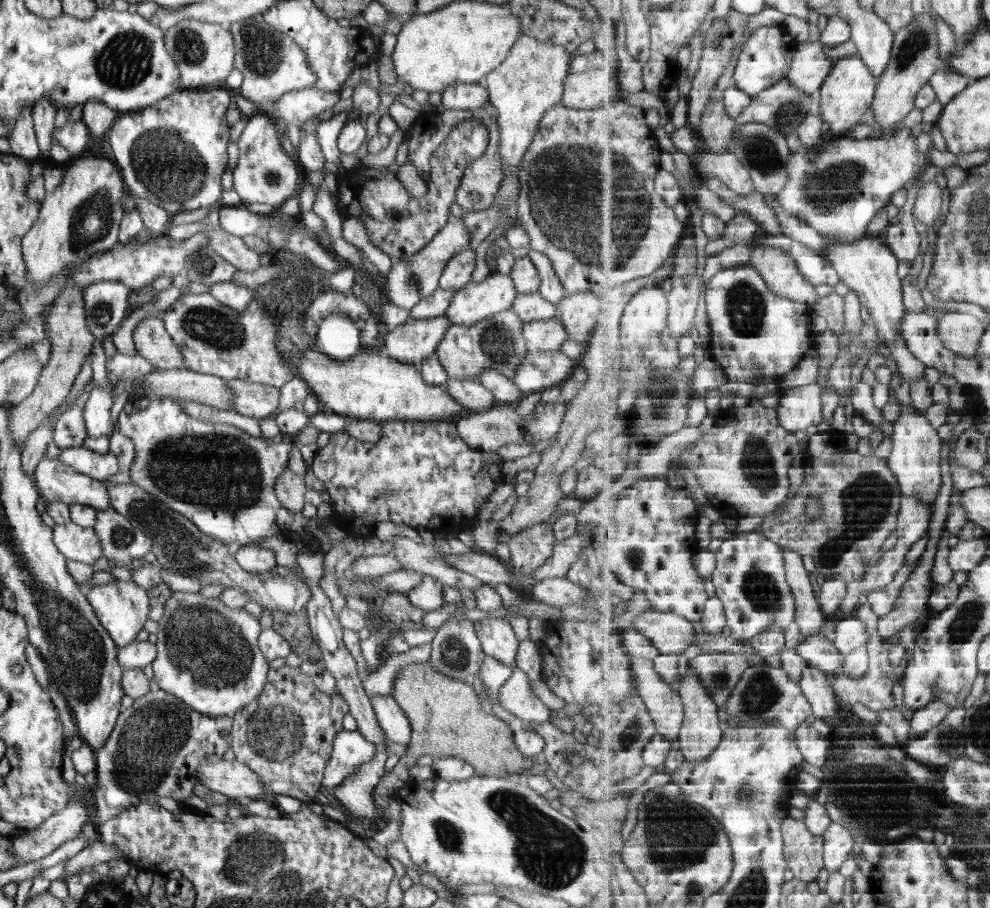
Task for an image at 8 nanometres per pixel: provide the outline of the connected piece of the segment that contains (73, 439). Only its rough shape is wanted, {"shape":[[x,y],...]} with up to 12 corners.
{"shape":[[84,394],[55,422],[53,440],[58,448],[82,447],[88,436],[82,411]]}

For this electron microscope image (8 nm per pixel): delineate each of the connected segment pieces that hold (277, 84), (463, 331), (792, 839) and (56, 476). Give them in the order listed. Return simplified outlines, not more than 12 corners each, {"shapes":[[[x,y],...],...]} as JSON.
{"shapes":[[[250,17],[227,26],[240,95],[276,100],[318,80],[292,37]],[[508,309],[452,324],[435,353],[448,378],[513,380],[532,349]],[[805,820],[783,824],[794,876],[814,882],[827,868],[825,835]],[[46,456],[33,478],[46,501],[111,508],[103,481]]]}

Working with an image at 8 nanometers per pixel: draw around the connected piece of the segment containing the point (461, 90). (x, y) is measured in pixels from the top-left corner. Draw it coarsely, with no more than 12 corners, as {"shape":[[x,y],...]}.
{"shape":[[483,83],[448,85],[444,110],[472,112],[489,101]]}

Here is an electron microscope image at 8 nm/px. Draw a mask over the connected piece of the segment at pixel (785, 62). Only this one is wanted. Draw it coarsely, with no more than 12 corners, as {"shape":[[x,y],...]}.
{"shape":[[785,25],[752,31],[734,83],[755,98],[788,79],[802,42]]}

